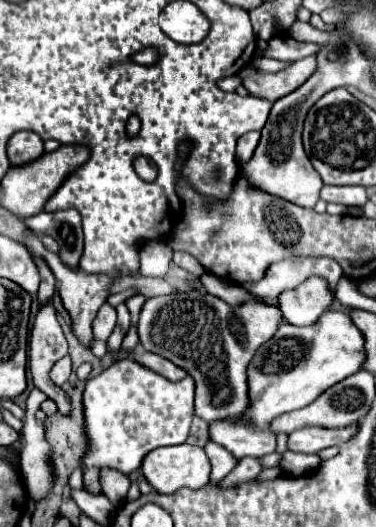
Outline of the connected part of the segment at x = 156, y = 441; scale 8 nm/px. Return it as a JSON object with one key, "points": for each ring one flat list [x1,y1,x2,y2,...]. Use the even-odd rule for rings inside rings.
{"points":[[131,358,113,362,99,376,89,378,83,392,89,436,89,452,81,462,85,472,85,488,91,494,101,494,99,470,103,466,131,474,141,466,143,458,151,450,183,444,193,418,193,392,195,384,189,376,179,382,171,382]]}

